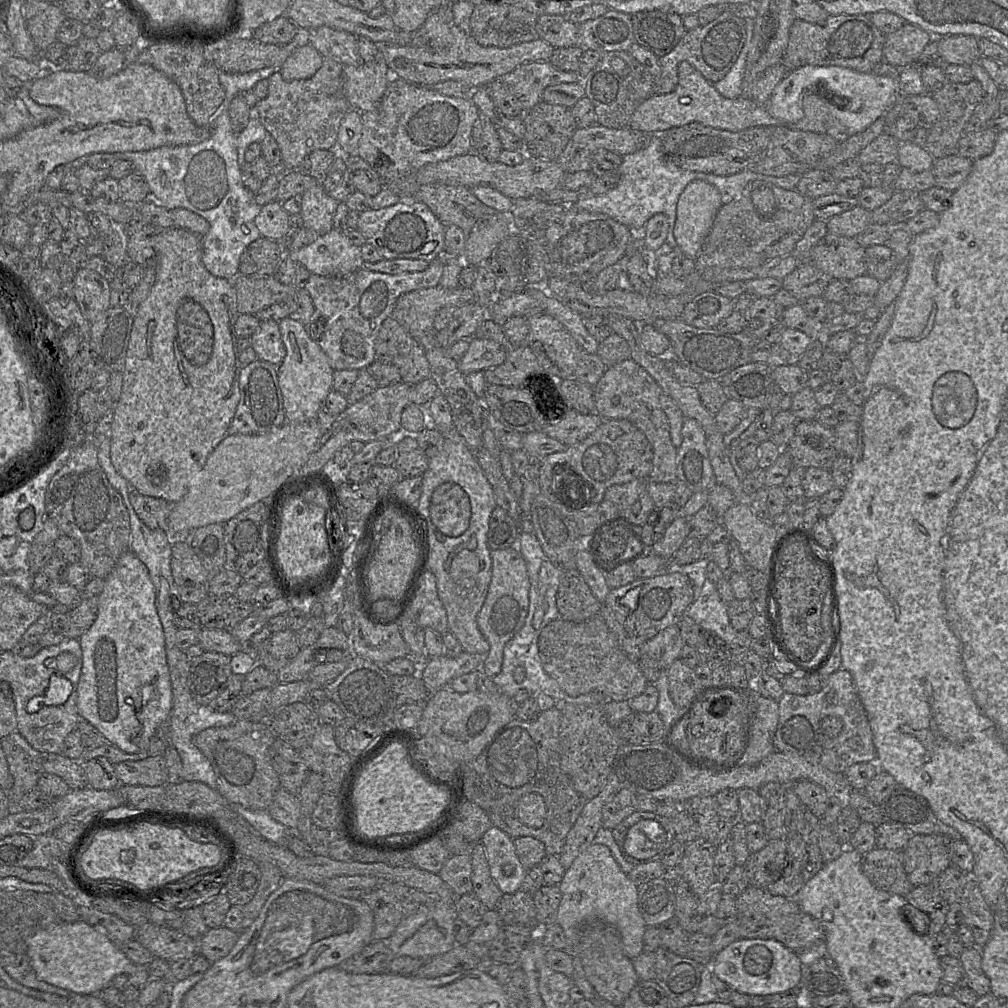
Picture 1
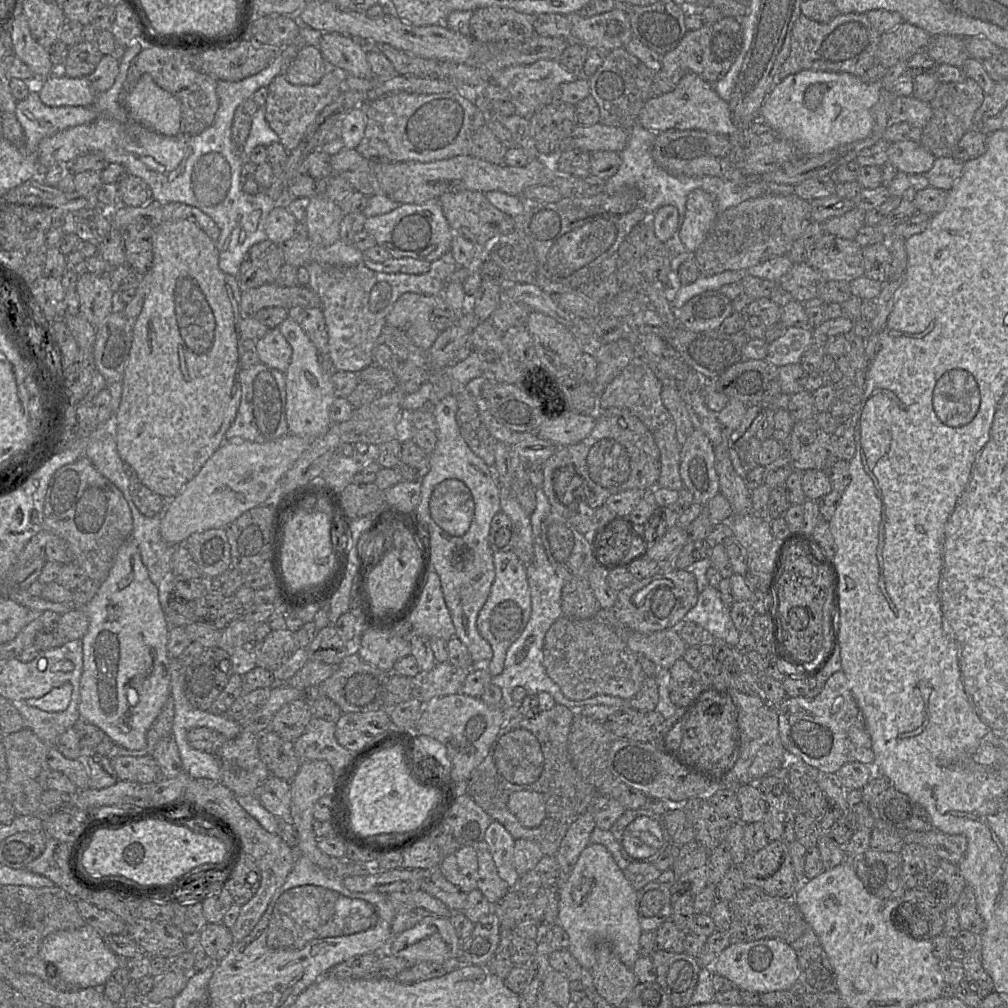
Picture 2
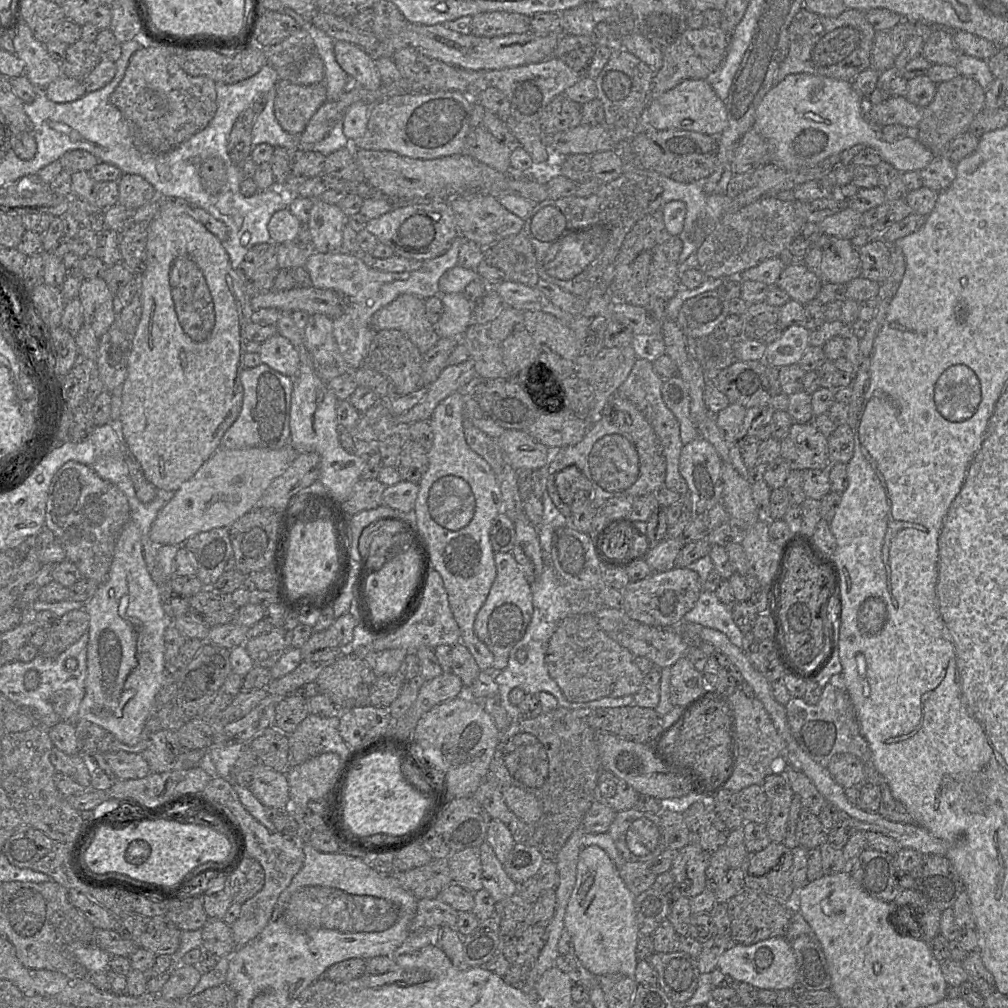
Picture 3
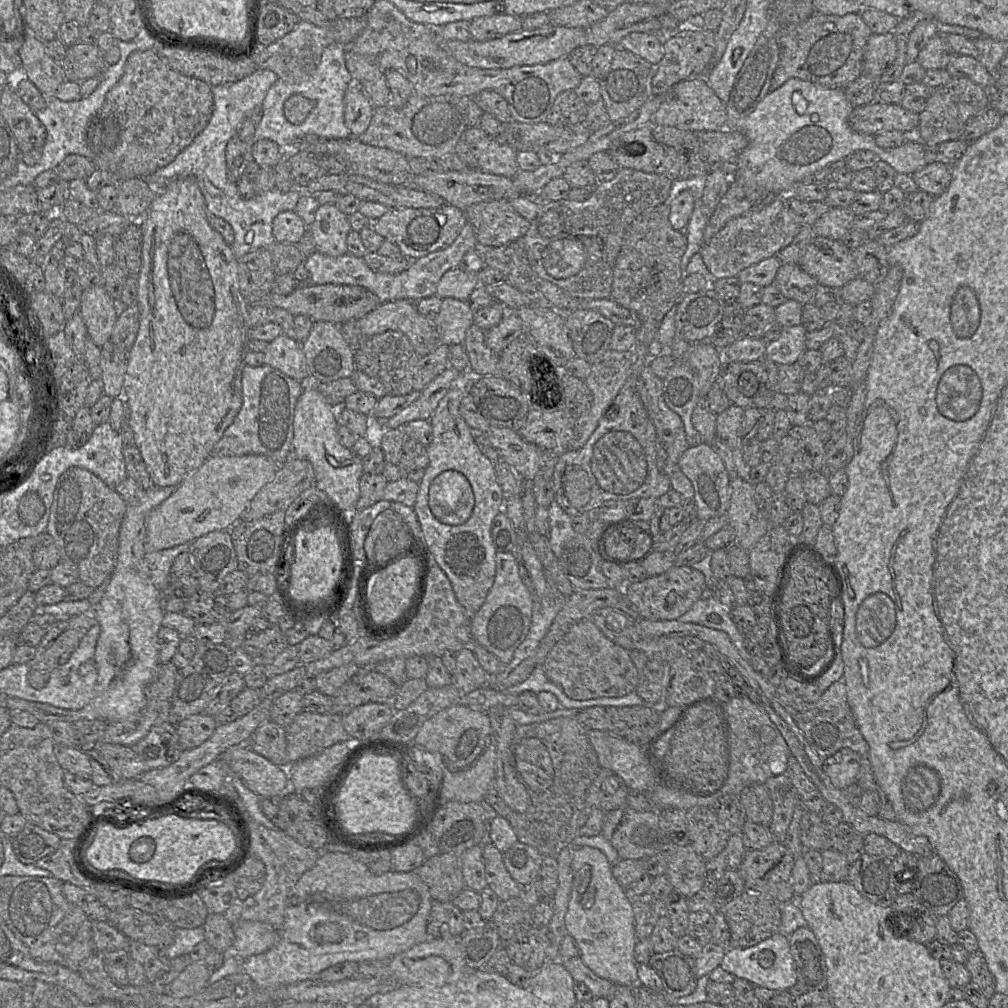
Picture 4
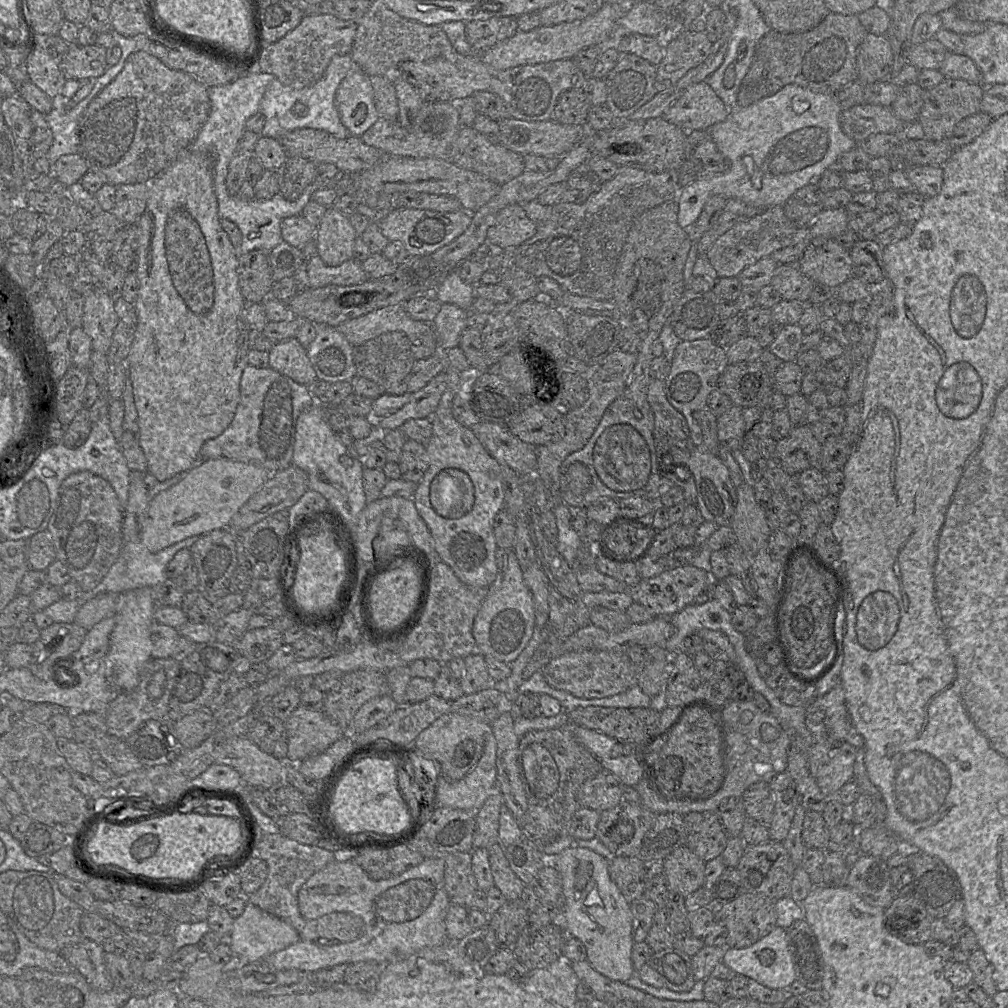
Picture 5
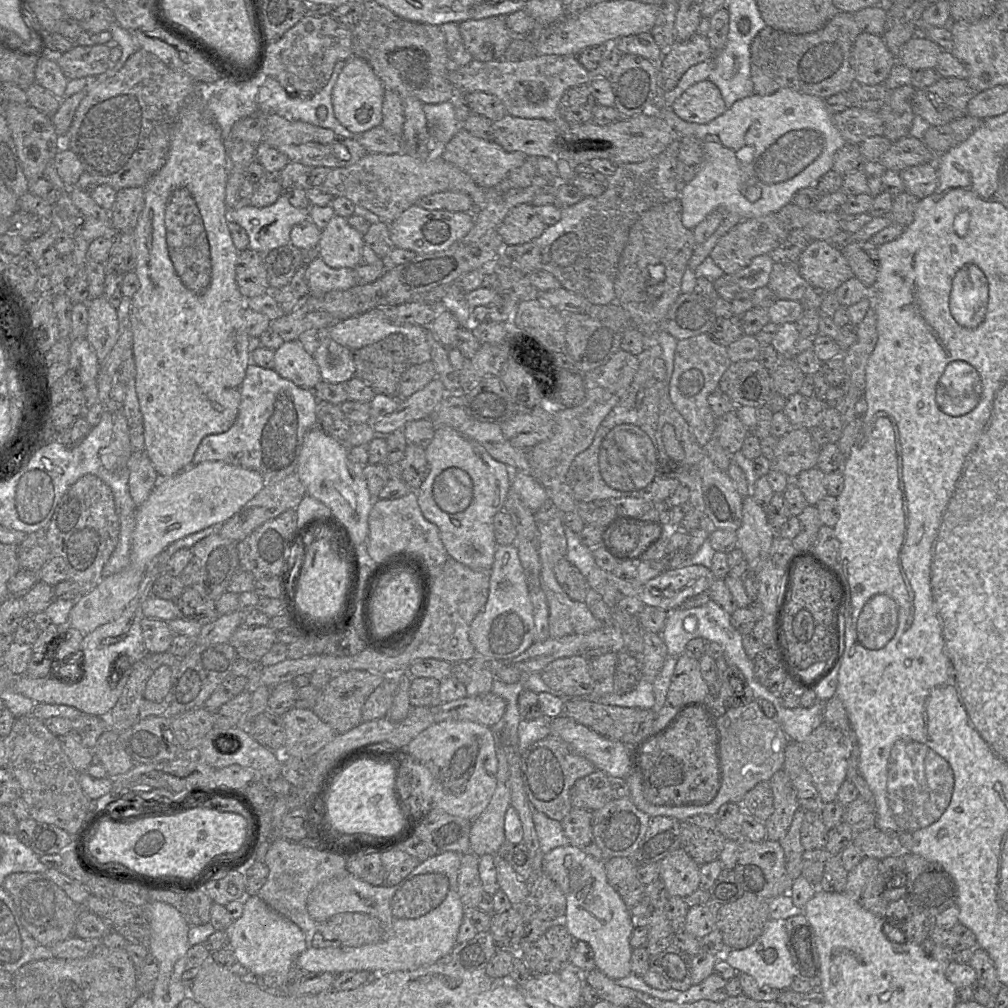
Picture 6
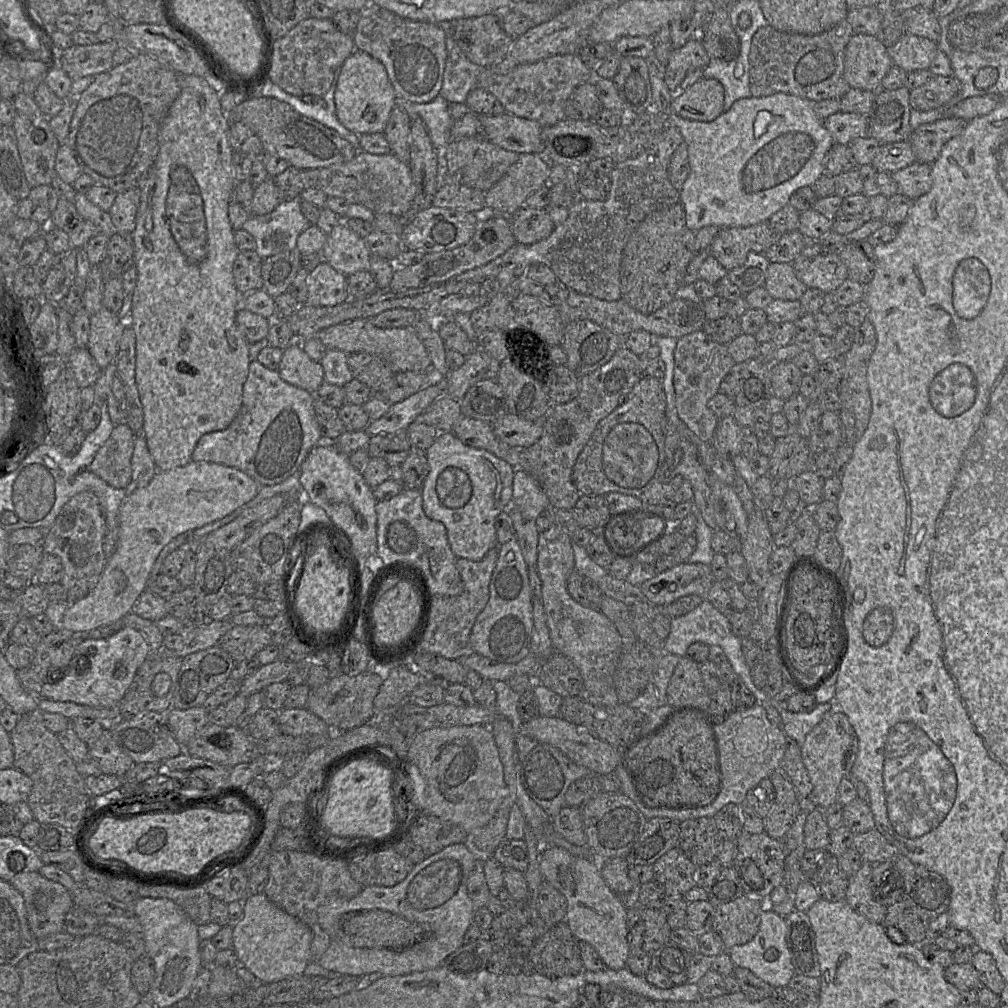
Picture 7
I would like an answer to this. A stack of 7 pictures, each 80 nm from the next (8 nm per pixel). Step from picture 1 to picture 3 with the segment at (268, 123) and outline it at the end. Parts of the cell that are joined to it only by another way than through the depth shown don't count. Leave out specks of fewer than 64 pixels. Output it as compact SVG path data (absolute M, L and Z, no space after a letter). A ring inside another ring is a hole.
M279 79L275 90L275 117L283 130L293 135L301 135L312 116L327 101L323 83L306 86Z

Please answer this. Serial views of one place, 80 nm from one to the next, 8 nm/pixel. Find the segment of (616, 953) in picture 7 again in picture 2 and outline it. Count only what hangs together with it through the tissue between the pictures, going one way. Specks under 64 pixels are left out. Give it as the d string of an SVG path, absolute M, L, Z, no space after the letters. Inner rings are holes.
M589 844L580 854L568 880L559 887L557 922L569 937L568 951L582 968L590 970L595 963L595 948L599 942L612 944L623 964L633 970L639 958L639 940L642 929L637 912L637 891L626 879L623 870L615 863L607 848L601 844Z

